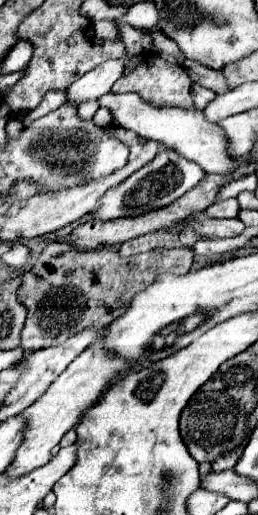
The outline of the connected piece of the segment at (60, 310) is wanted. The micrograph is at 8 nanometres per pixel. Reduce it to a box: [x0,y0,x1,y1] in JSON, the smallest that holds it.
[19,242,193,350]

